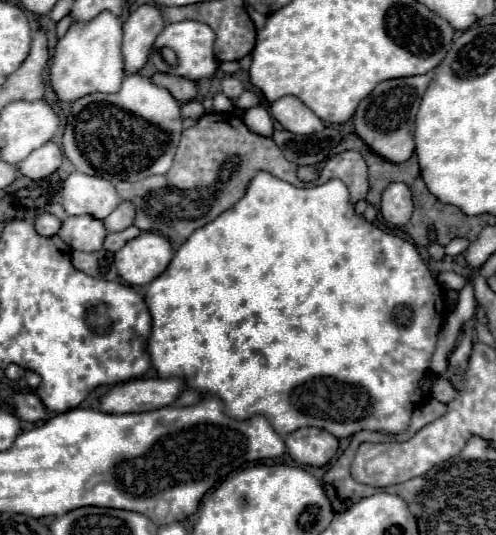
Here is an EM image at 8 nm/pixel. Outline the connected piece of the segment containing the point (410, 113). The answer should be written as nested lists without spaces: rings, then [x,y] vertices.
[[[430,73],[416,77],[400,77],[382,81],[356,109],[354,113],[354,129],[364,139],[364,143],[384,159],[392,163],[406,161],[414,151],[414,127],[416,113],[422,101],[422,95],[430,83]]]

